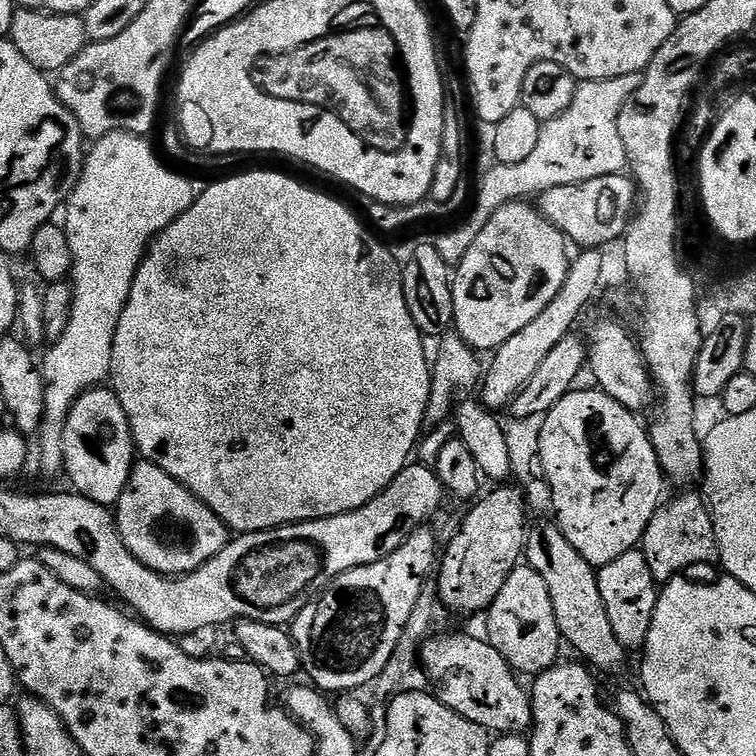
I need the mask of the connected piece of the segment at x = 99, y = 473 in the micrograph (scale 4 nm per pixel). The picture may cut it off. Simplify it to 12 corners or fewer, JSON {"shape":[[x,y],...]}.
{"shape":[[111,387],[74,402],[62,434],[75,491],[115,506],[137,451]]}

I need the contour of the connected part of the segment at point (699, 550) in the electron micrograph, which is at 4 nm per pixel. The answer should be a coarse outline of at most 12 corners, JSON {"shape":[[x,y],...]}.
{"shape":[[707,499],[661,503],[642,551],[660,586],[718,556]]}

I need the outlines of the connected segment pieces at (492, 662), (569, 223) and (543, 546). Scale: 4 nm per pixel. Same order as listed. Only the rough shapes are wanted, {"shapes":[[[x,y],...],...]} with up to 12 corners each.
{"shapes":[[[436,636],[423,671],[450,710],[524,734],[532,698],[487,639]],[[628,174],[554,186],[541,215],[580,250],[628,231],[638,189]],[[556,523],[531,525],[561,641],[597,673],[622,671],[597,569]]]}

